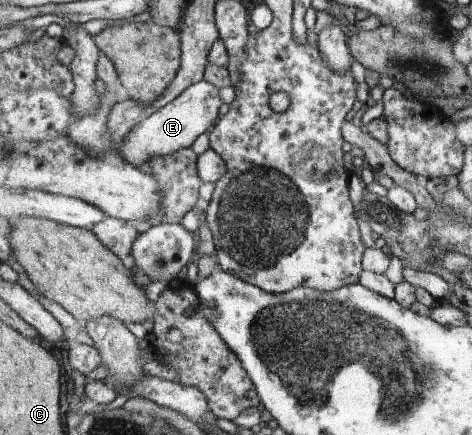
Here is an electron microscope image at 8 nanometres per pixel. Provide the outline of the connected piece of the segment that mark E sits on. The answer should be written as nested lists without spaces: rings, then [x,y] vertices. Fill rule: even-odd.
[[[203,79],[181,92],[173,101],[162,107],[157,113],[150,115],[126,136],[120,147],[120,152],[128,162],[135,167],[145,169],[154,162],[155,158],[165,158],[179,150],[191,148],[203,135],[210,132],[219,121],[223,99],[219,95],[219,88]]]

